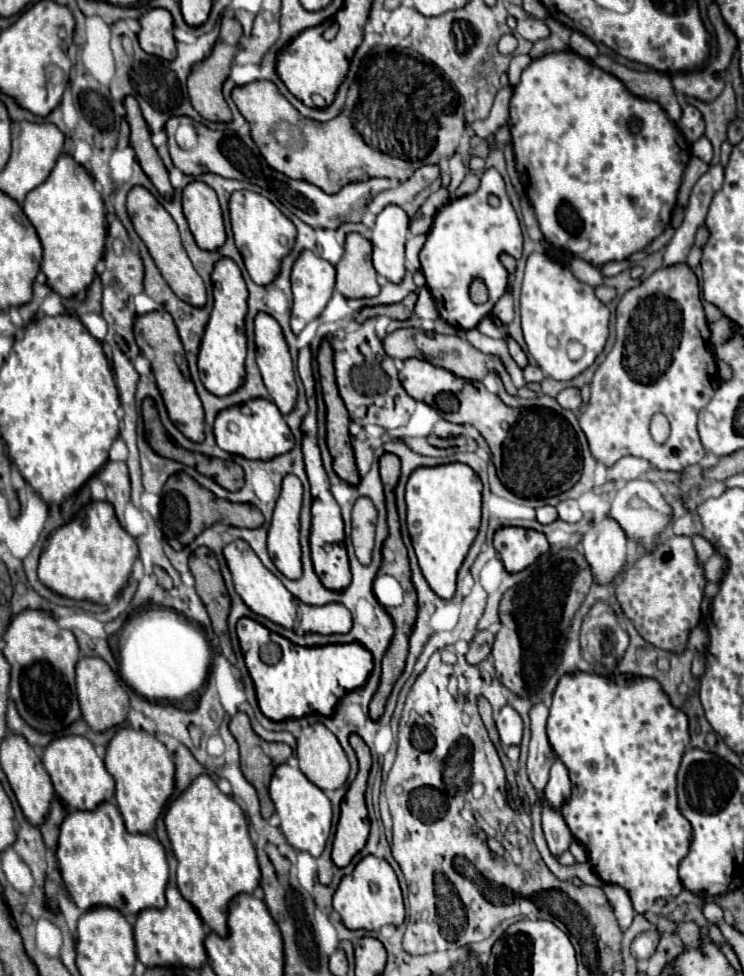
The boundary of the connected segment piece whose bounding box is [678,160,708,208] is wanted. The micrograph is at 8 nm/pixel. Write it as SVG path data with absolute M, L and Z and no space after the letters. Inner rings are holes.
M690 160L688 168L686 168L686 174L684 174L684 182L680 186L680 192L678 192L678 204L684 208L688 204L688 196L690 196L690 190L692 186L696 184L696 180L708 170L708 164L704 164L702 160Z

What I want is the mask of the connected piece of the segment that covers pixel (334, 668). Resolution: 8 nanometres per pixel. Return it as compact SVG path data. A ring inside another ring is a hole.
M240 618L238 640L244 652L244 660L248 672L256 686L256 696L260 710L270 720L286 720L286 718L302 718L308 712L318 712L322 716L332 716L340 698L366 684L368 674L372 670L372 654L366 646L358 642L350 644L326 644L326 646L298 646L288 638L270 632L260 622L252 618ZM276 642L280 646L280 660L276 664L266 664L260 658L262 644Z

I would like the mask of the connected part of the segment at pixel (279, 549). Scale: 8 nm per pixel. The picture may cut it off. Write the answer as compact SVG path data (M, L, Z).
M286 474L282 480L282 490L280 490L278 500L276 500L270 530L268 530L268 554L274 562L274 566L278 570L282 570L282 574L286 578L292 578L292 580L302 576L302 562L300 562L300 548L298 548L300 546L300 542L298 542L300 506L302 506L302 484L294 474Z

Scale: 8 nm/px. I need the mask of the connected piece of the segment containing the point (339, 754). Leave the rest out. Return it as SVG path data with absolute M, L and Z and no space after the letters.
M310 724L302 728L296 754L300 770L318 788L330 792L344 786L350 764L338 738L324 724Z

